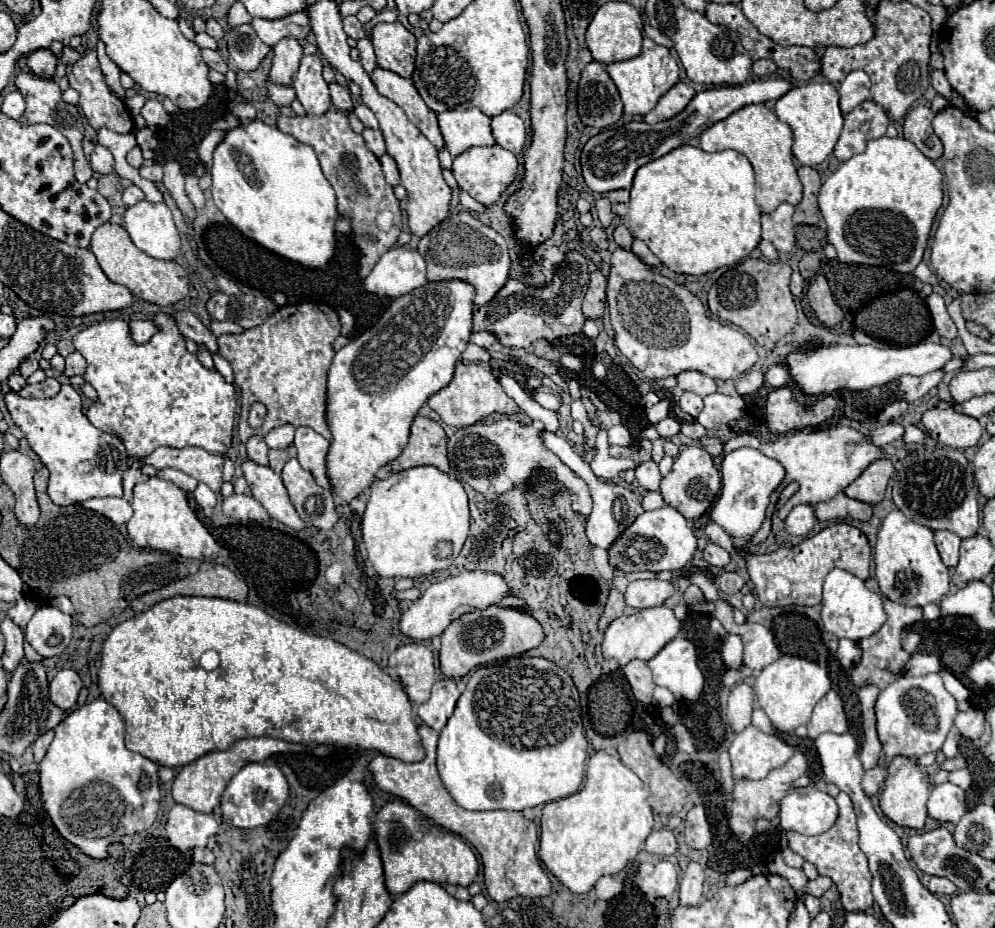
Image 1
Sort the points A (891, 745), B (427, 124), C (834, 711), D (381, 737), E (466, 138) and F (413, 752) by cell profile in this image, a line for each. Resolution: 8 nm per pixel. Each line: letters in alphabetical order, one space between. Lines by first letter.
A
B
C
D F
E

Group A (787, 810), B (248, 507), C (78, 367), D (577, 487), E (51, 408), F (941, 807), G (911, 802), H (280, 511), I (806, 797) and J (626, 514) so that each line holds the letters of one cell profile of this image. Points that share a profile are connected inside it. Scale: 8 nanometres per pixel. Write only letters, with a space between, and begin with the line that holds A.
A I
B
C
D
E
F
G
H
J

